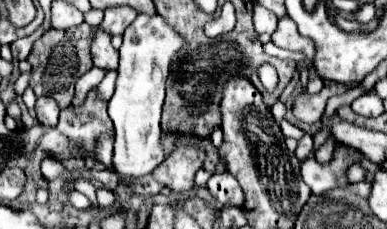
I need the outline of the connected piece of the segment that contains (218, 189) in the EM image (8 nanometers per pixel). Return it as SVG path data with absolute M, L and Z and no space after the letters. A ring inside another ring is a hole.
M214 172L208 180L208 190L220 206L244 206L244 192L238 186L238 180L228 172Z

